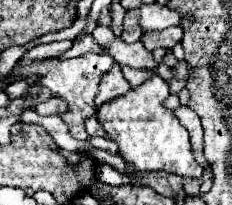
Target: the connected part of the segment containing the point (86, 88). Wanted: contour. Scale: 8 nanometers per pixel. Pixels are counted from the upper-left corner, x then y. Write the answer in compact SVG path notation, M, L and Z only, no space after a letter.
M82 54L78 58L72 58L72 60L56 60L56 58L48 58L48 60L42 60L42 62L34 62L32 66L26 66L22 68L16 76L26 76L30 80L30 84L36 80L36 76L40 76L40 84L44 88L48 88L54 96L60 96L60 98L66 98L68 100L68 112L62 114L62 120L68 124L72 136L76 140L86 140L88 134L84 130L84 120L94 116L96 114L96 108L94 108L94 96L98 94L98 82L100 78L110 72L110 68L116 64L116 60L108 54Z

